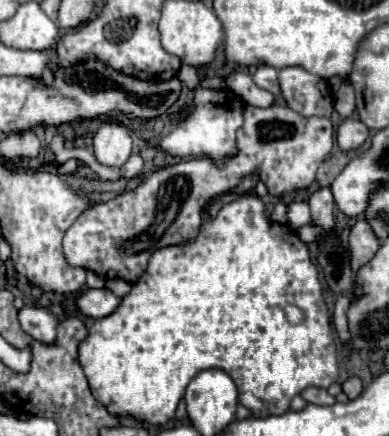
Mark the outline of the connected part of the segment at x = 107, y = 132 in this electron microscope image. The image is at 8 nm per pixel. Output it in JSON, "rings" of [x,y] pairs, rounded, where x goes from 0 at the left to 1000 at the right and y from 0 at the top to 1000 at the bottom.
{"rings":[[[267,280],[242,312],[242,358],[267,381],[314,381],[339,344],[339,317],[314,284]]]}

